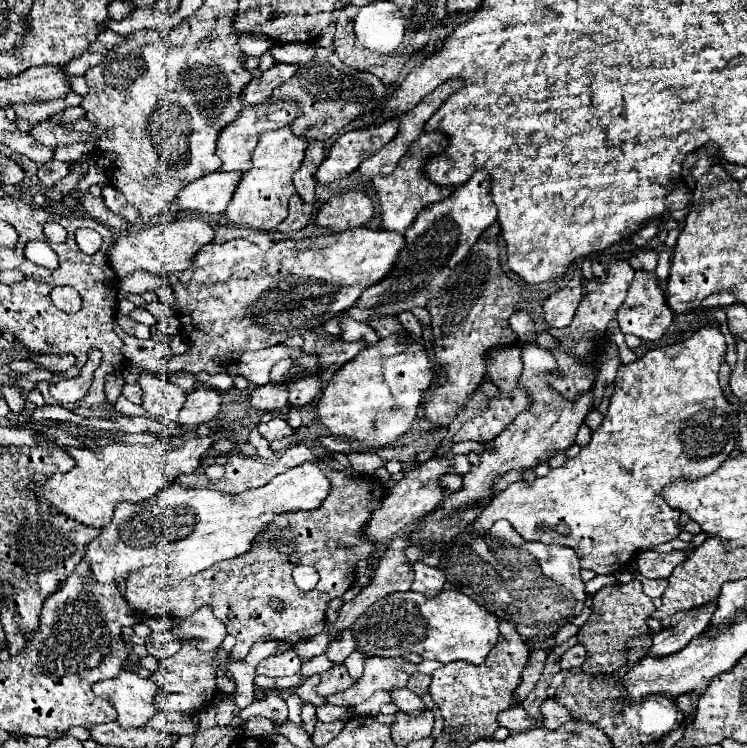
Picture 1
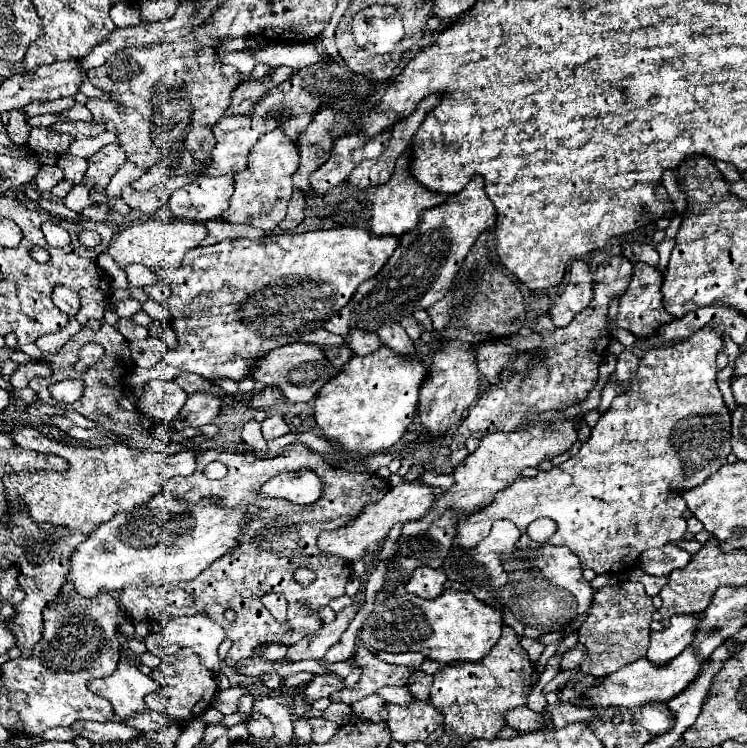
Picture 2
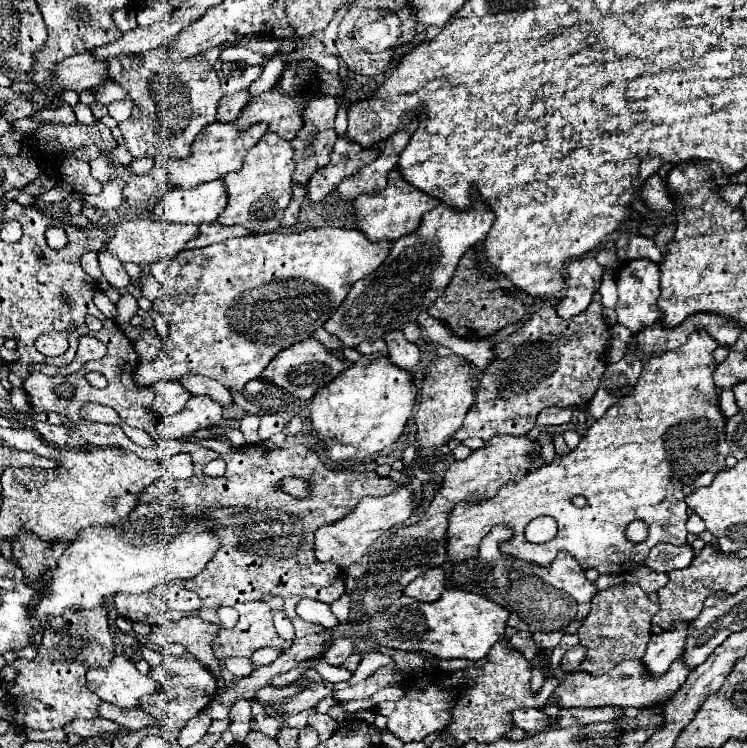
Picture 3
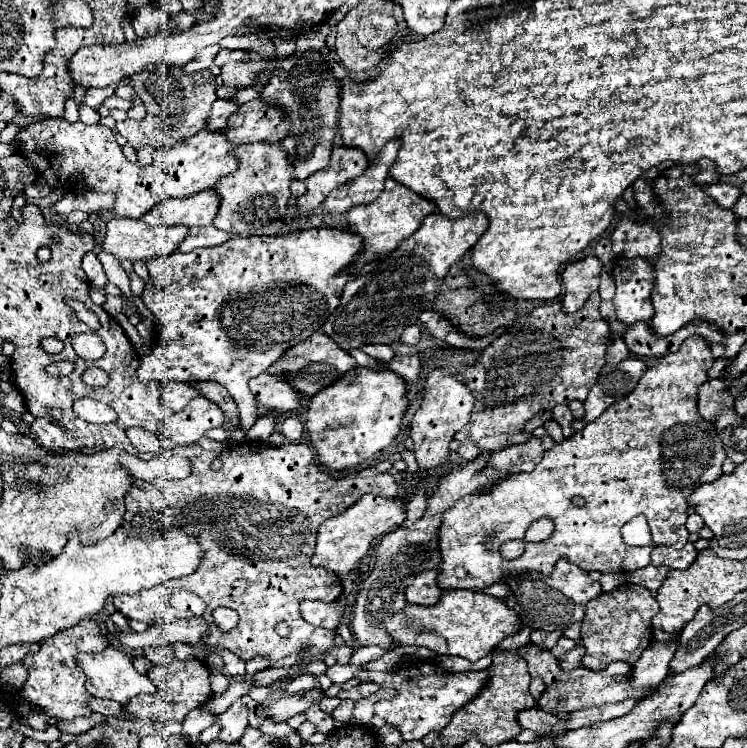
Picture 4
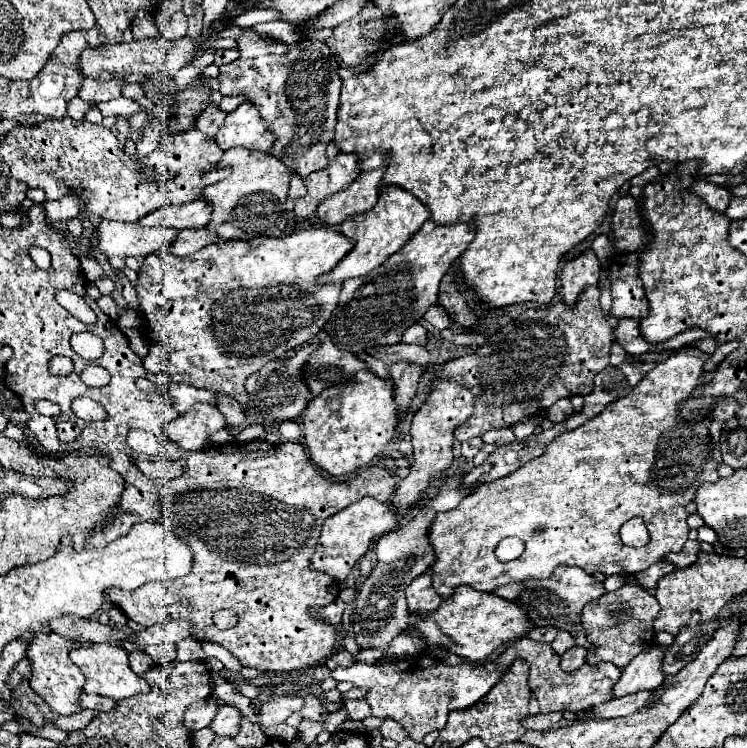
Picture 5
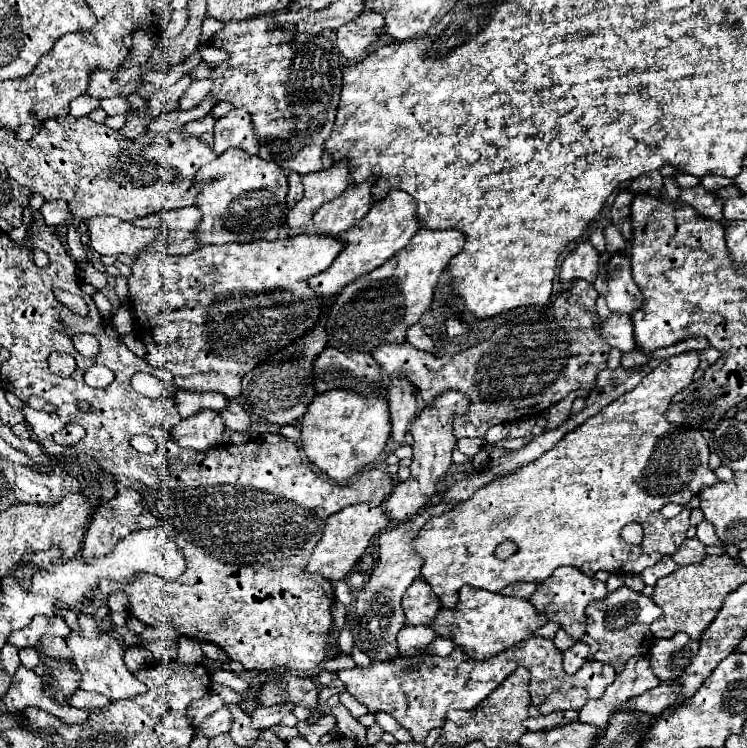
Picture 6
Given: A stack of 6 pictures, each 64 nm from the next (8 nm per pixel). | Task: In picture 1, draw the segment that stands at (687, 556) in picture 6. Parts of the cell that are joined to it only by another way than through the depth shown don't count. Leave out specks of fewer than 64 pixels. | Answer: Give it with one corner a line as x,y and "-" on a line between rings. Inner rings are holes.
646,550
646,552
638,554
638,572
652,580
668,578
672,574
672,570
684,562
686,556
688,554
682,550
676,550
670,554
658,554
658,552

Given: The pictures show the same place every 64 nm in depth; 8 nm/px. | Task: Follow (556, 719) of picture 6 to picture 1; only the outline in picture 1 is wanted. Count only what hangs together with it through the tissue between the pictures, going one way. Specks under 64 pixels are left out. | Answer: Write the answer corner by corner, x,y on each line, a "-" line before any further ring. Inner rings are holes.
514,706
514,708
508,708
508,710
500,712
498,724
504,726
504,728
508,728
508,730
516,730
516,732
540,726
540,722
534,720
534,718
530,718
522,706

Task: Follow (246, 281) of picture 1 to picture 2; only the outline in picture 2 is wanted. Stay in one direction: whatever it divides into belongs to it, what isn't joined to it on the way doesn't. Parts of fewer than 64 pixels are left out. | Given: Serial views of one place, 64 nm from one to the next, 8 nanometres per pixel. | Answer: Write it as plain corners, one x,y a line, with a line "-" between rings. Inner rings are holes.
344,226
336,230
268,236
264,242
248,238
222,240
212,246
190,250
180,268
154,270
158,280
172,288
166,308
172,314
178,350
168,352
166,358
152,368
134,368
134,372
126,378
126,386
144,386
148,380
158,378
174,380
180,372
194,372
204,378
226,376
236,382
248,378
256,356
264,356
278,346
292,344
304,334
322,328
326,320
352,300
356,288
364,280
370,280
376,272
380,272
398,246
398,236
372,236
366,228

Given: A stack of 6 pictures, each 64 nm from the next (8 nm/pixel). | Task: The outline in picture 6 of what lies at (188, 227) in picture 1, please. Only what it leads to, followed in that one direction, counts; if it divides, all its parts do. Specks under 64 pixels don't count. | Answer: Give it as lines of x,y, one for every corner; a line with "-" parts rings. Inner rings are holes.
96,216
88,222
90,246
98,254
140,254
164,232
158,228
138,228
130,222
114,220
112,216

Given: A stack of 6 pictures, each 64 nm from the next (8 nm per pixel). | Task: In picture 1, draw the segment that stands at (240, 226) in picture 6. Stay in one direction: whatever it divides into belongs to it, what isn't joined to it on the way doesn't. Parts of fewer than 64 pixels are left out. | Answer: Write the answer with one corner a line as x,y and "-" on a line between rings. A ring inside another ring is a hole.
284,126
280,130
264,132
258,140
258,146
252,154
252,168
244,172
232,202
226,208
226,218
234,226
248,226
258,228
264,232
274,230
284,218
288,210
288,200
292,194
296,194
292,172
296,172
304,160
308,140
304,136
292,134
290,126

